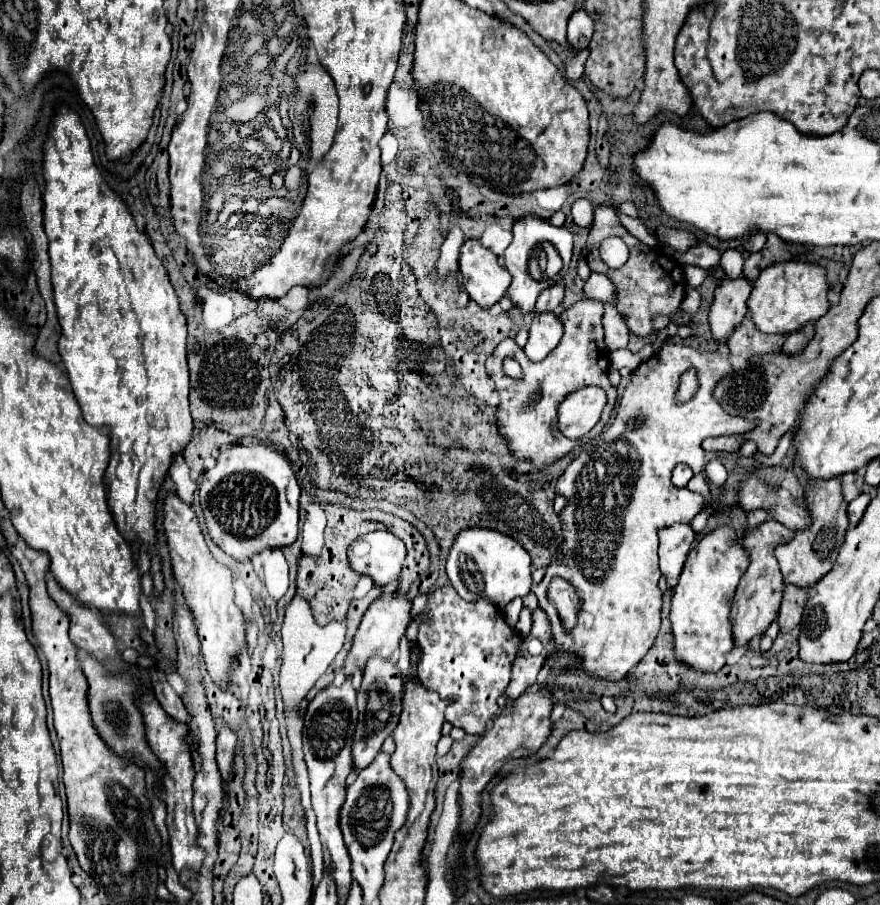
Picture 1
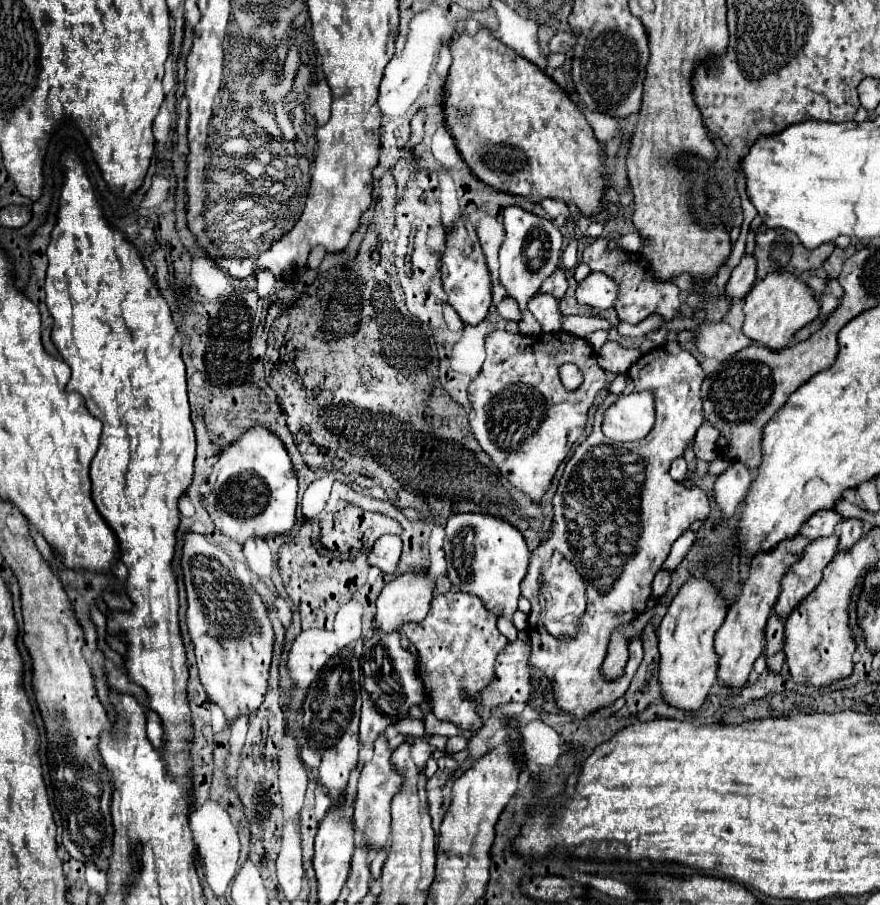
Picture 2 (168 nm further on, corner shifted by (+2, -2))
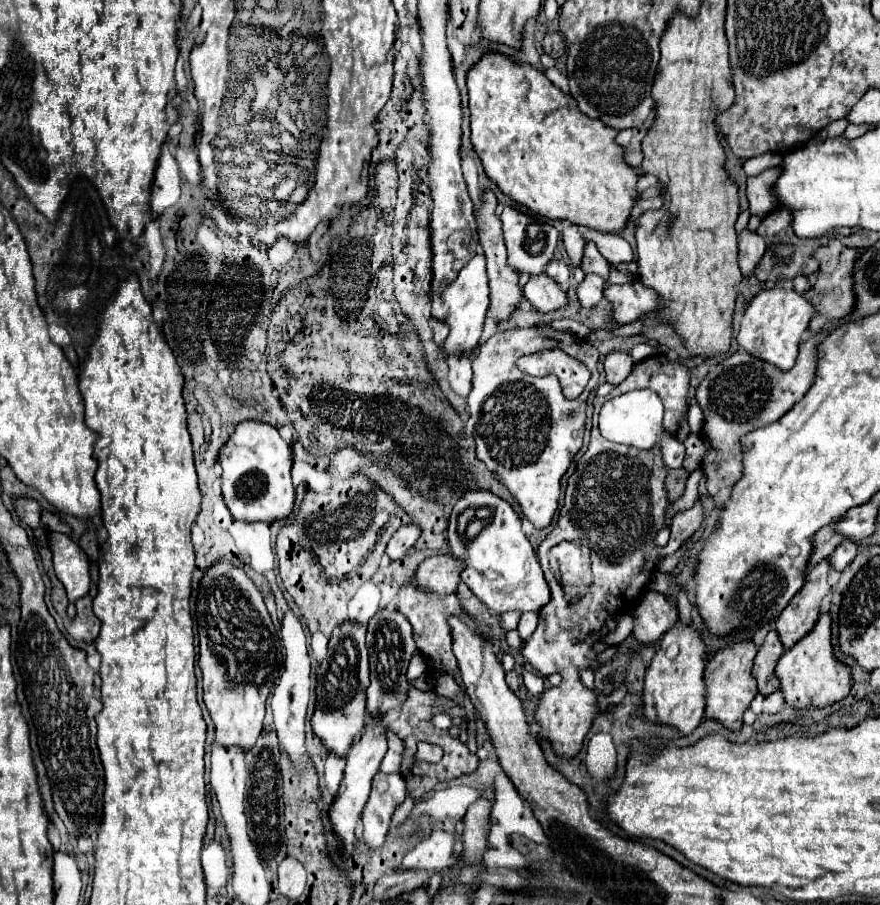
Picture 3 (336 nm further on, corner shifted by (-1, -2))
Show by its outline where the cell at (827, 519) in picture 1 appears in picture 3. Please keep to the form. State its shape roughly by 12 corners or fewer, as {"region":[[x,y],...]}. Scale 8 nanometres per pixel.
{"region":[[829,559],[817,563],[807,583],[777,617],[785,647],[817,621],[831,591]]}

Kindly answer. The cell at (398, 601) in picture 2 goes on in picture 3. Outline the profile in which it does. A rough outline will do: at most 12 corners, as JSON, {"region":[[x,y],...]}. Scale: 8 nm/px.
{"region":[[433,555],[409,583],[441,599],[455,593],[463,565]]}

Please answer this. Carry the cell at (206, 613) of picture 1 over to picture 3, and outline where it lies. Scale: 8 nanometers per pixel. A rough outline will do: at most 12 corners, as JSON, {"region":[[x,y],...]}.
{"region":[[229,559],[197,593],[205,705],[223,747],[255,745],[283,655]]}

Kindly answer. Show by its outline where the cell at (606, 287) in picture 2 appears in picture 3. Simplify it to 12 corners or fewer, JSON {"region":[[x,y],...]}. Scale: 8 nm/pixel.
{"region":[[585,275],[577,287],[581,307],[595,307],[603,299],[603,281]]}

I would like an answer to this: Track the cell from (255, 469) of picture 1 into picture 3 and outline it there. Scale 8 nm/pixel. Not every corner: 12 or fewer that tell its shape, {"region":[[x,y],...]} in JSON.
{"region":[[243,421],[221,451],[235,521],[283,521],[295,507],[291,445]]}

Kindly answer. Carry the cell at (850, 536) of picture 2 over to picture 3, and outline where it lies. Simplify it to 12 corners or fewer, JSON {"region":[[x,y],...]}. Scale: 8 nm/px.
{"region":[[845,539],[829,557],[831,567],[843,571],[857,555],[857,543]]}

